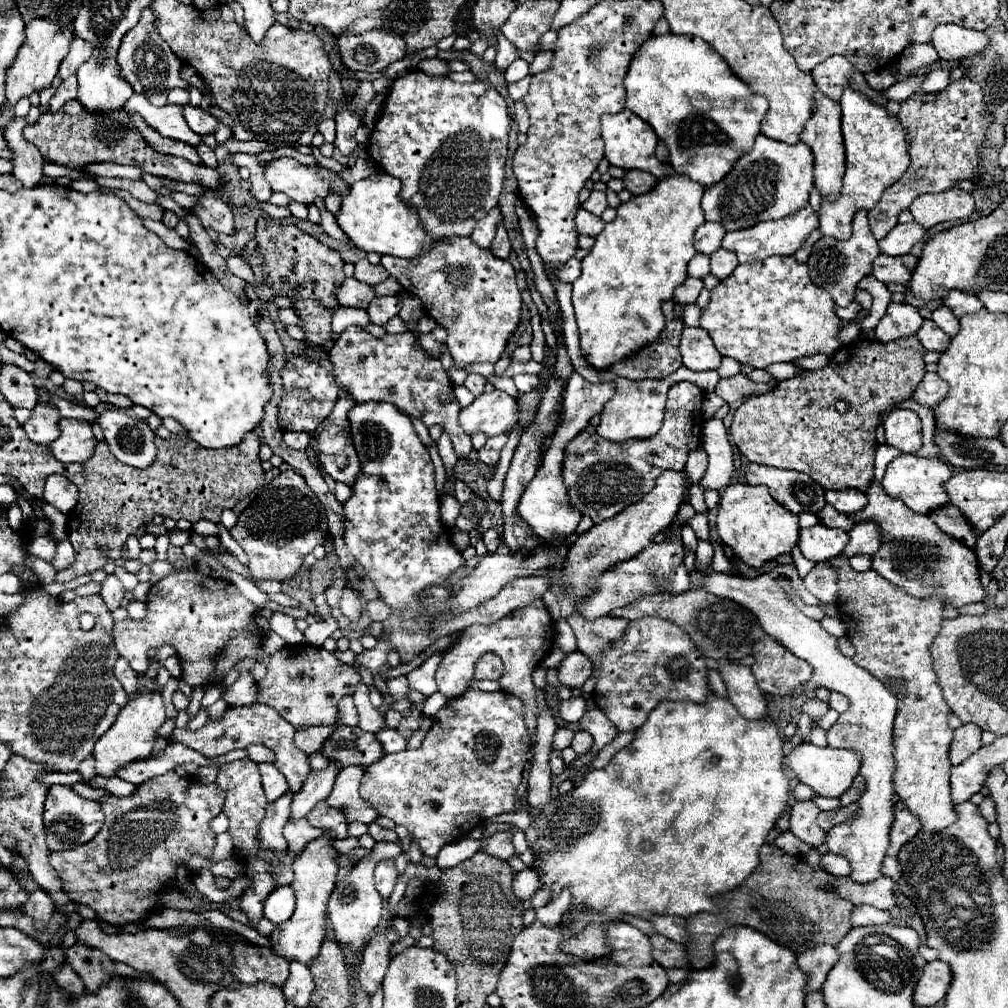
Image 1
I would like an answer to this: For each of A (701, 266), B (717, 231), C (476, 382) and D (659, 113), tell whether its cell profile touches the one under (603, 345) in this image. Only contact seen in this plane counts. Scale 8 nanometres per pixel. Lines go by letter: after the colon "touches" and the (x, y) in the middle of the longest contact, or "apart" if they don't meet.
A: touches (688, 264)
B: touches (693, 237)
C: apart
D: touches (687, 176)

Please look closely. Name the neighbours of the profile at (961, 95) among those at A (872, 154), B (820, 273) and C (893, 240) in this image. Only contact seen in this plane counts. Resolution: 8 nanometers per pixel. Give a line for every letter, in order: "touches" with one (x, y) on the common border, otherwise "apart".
A: touches (905, 169)
B: touches (870, 227)
C: touches (887, 233)

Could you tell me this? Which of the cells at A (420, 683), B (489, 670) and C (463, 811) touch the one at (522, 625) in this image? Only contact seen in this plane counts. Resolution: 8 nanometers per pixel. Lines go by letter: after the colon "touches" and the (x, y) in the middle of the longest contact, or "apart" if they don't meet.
A: touches (436, 670)
B: touches (496, 655)
C: touches (522, 712)

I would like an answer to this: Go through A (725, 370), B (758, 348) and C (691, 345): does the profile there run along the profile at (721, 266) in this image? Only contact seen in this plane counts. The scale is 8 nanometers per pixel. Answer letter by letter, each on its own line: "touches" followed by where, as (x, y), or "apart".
A: apart
B: touches (731, 273)
C: apart

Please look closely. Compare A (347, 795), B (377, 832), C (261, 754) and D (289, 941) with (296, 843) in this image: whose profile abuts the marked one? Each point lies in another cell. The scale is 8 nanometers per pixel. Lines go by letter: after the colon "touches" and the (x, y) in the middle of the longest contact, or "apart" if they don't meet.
A: apart
B: apart
C: apart
D: touches (308, 844)

